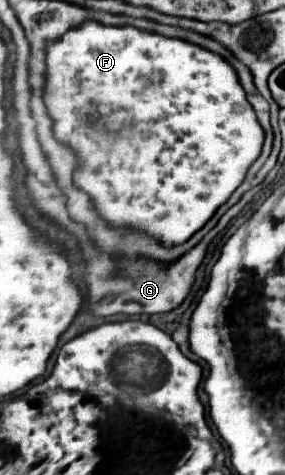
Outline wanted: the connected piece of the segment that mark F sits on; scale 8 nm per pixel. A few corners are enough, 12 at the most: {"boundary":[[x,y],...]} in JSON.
{"boundary":[[84,21],[44,105],[110,229],[186,243],[264,129],[196,43]]}

